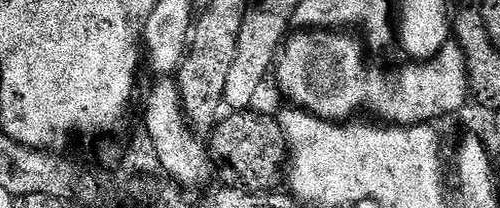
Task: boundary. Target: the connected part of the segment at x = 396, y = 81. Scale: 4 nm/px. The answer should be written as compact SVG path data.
M303 29L292 34L286 40L277 59L277 75L279 71L279 87L288 100L288 104L308 111L318 119L347 121L358 111L372 111L380 120L391 125L414 127L427 125L431 119L439 119L442 115L451 115L469 103L466 57L462 47L456 41L448 41L429 61L407 61L404 67L396 71L386 71L383 67L370 67L363 56L365 47L354 39L354 34L344 33L339 29Z

